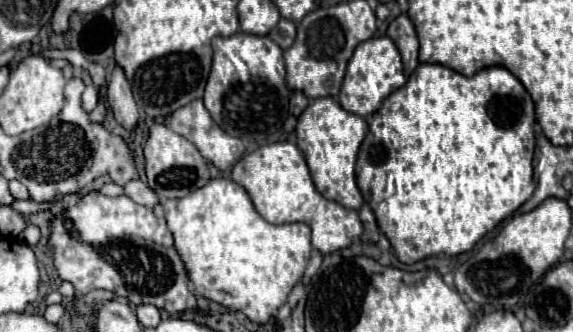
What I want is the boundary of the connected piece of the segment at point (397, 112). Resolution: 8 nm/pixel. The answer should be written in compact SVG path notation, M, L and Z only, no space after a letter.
M422 63L412 79L398 89L396 93L390 95L382 103L382 107L372 115L369 123L369 133L362 141L360 153L358 153L358 163L356 163L356 181L364 197L368 199L370 209L376 215L380 231L390 239L392 248L396 251L398 259L402 263L416 263L424 257L430 255L460 255L470 251L486 233L490 233L498 223L502 223L506 217L510 217L524 201L528 201L534 193L534 177L532 177L532 155L534 155L534 103L520 83L518 77L514 77L506 67L486 67L478 71L472 77L460 75L444 65L430 65Z

